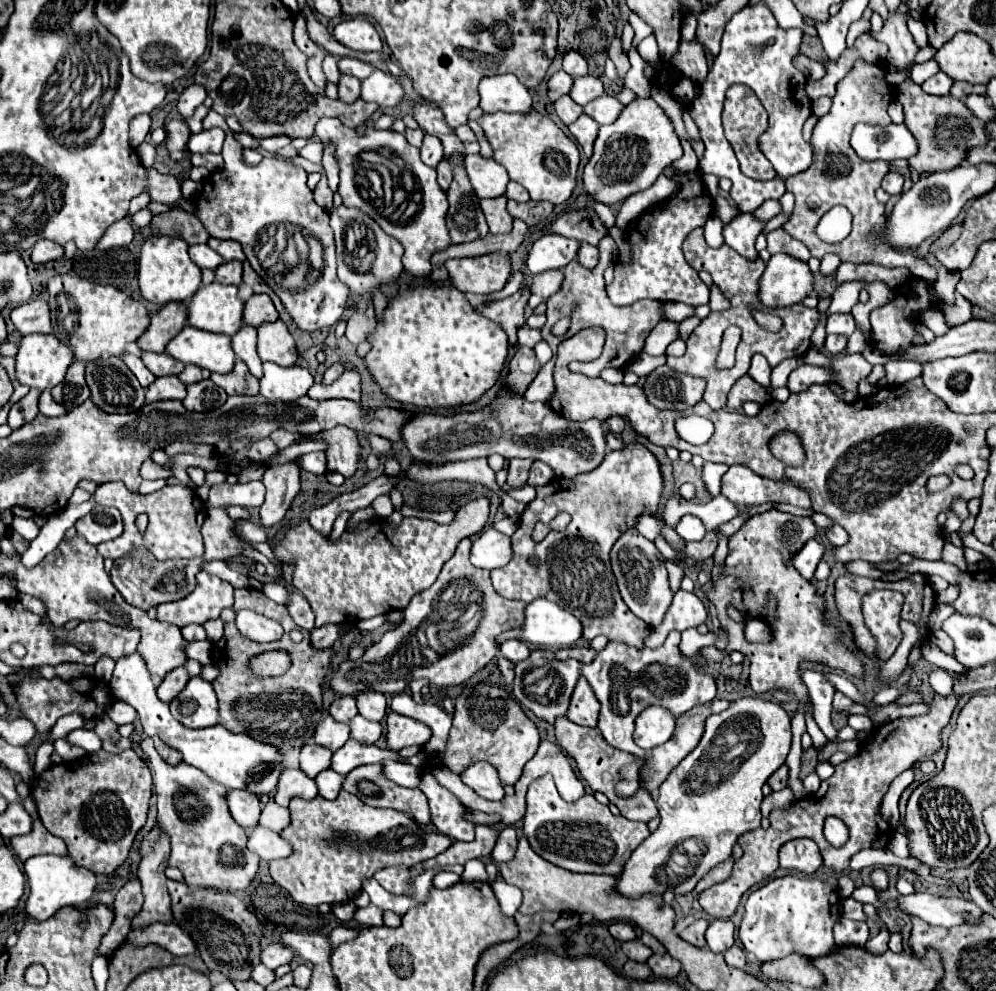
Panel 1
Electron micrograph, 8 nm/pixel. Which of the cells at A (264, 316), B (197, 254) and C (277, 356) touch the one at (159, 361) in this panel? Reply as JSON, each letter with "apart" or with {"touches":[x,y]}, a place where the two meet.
{"A":"apart","B":"apart","C":"apart"}

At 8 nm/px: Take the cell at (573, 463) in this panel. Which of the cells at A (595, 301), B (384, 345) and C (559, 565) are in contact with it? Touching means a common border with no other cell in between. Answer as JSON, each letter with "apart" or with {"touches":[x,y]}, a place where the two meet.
{"A":{"touches":[534,401]},"B":{"touches":[430,410]},"C":{"touches":[584,472]}}

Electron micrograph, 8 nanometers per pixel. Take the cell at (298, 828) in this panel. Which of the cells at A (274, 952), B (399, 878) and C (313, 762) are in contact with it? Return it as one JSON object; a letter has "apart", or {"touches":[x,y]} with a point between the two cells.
{"A":"apart","B":{"touches":[390,866]},"C":"apart"}

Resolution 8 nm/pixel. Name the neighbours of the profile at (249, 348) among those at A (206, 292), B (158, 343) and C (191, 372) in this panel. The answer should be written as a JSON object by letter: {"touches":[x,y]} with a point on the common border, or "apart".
{"A":{"touches":[238,330]},"B":"apart","C":"apart"}

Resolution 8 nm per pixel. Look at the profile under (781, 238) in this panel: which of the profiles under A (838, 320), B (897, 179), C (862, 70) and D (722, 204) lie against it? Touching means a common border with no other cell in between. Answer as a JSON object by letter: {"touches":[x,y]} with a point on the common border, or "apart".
{"A":"apart","B":"apart","C":{"touches":[798,240]},"D":"apart"}

